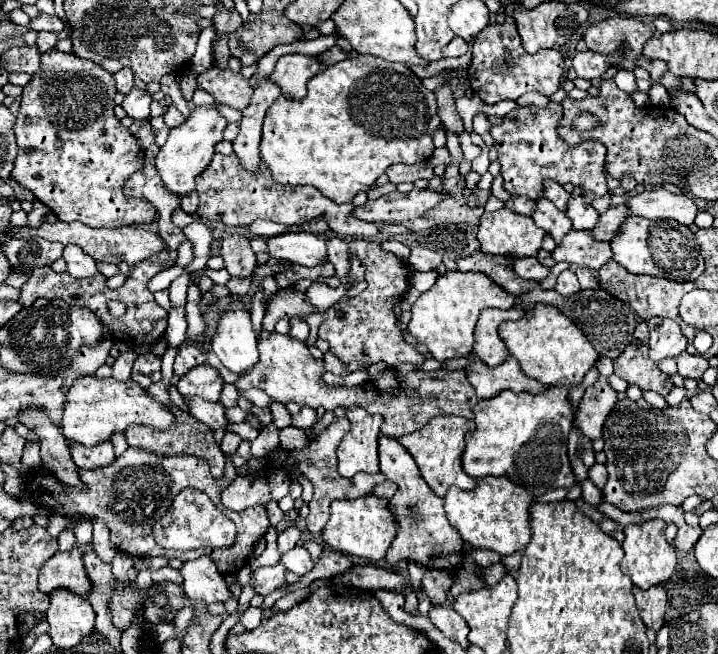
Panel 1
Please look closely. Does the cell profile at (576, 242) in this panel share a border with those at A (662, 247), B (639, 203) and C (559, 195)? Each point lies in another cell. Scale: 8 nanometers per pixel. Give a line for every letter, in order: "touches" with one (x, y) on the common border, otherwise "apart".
A: touches (612, 249)
B: apart
C: apart

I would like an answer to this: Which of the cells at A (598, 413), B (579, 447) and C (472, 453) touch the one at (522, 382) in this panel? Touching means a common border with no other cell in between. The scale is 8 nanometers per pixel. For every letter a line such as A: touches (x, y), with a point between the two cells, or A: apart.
A: apart
B: apart
C: touches (515, 392)

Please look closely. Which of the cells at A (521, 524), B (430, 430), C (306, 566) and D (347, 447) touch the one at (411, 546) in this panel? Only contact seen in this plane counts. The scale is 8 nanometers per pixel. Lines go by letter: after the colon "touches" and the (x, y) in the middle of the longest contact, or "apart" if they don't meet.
A: touches (450, 522)
B: touches (418, 470)
C: apart
D: touches (377, 453)

